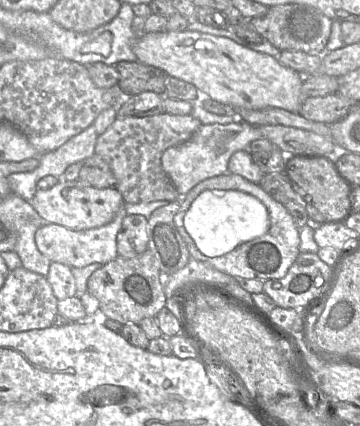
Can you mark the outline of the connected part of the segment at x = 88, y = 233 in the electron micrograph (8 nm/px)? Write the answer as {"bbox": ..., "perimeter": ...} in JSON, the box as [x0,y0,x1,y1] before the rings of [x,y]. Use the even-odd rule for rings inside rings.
{"bbox":[35,204,126,268],"perimeter":[[[123,204],[109,223],[98,228],[81,231],[46,223],[36,231],[35,243],[38,250],[50,261],[67,265],[70,268],[82,268],[92,263],[104,265],[118,256],[117,234],[126,215]]]}

